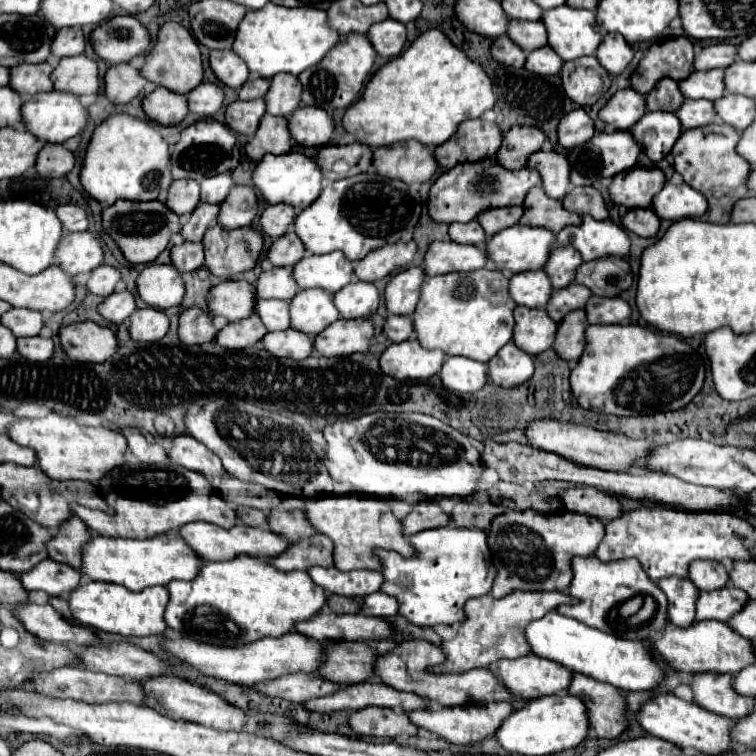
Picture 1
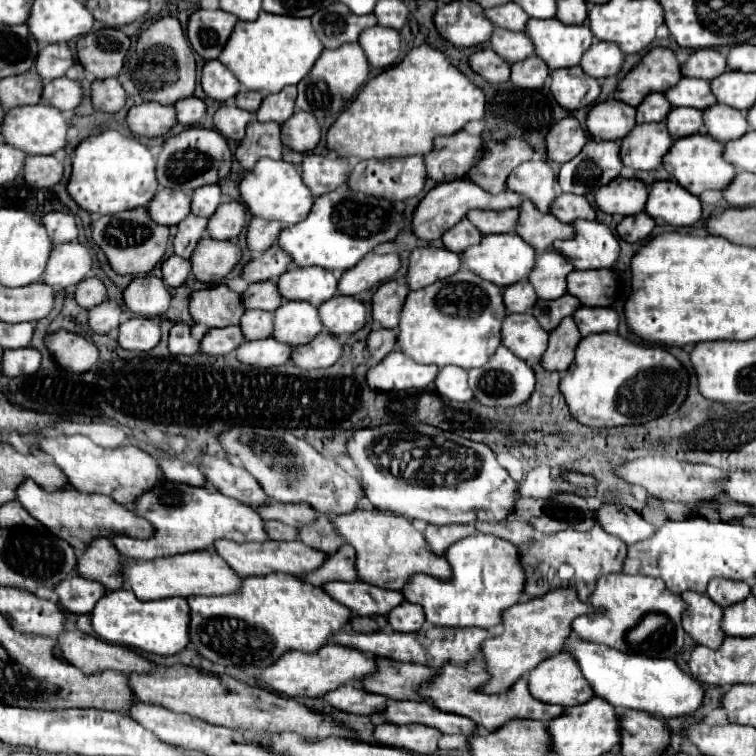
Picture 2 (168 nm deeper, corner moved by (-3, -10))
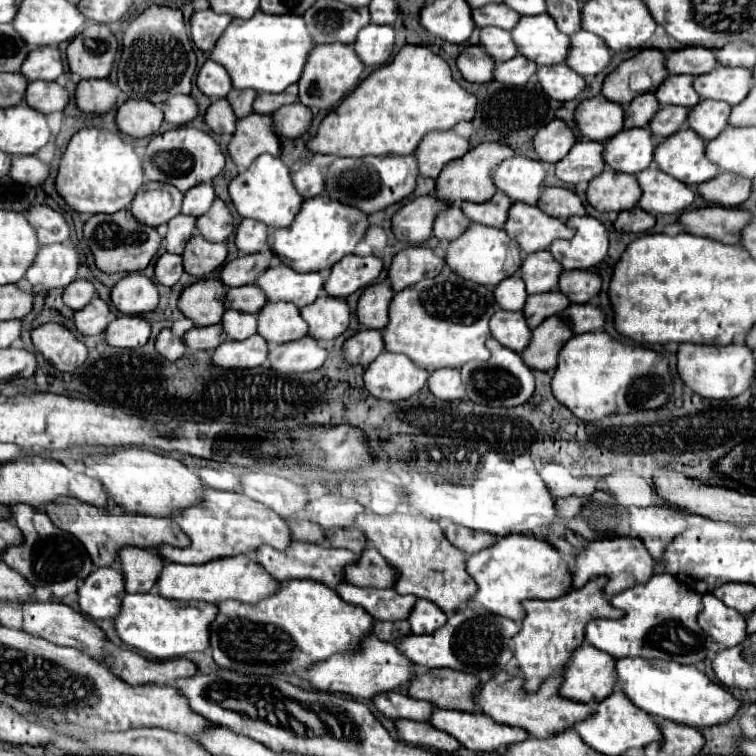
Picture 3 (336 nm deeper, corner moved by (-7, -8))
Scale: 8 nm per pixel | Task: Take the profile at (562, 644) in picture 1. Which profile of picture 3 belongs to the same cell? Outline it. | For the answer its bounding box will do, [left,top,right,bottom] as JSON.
[617,658,739,728]

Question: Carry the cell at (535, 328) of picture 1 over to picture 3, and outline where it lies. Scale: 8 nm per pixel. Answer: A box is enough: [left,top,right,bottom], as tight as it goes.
[489,310,531,354]

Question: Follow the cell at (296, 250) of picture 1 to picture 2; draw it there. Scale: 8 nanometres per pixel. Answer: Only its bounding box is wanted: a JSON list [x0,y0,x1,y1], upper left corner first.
[239,244,291,284]

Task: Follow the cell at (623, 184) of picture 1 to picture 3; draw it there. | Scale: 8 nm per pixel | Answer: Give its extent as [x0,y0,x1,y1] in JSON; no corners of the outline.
[587,166,641,212]

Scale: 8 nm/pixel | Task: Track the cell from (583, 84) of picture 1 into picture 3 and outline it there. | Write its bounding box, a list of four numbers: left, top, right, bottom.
[537,64,587,102]

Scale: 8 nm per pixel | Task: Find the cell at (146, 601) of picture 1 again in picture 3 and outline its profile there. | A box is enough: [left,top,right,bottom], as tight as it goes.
[113,594,217,660]

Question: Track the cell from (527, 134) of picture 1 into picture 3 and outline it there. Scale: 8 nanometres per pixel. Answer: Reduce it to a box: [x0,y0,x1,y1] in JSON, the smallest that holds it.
[437,142,515,202]

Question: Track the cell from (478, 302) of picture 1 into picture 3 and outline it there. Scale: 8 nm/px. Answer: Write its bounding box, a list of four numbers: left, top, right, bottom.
[383,270,497,372]

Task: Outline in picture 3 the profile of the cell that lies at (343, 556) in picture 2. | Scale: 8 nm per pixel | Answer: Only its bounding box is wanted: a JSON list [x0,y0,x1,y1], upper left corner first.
[345,544,397,588]

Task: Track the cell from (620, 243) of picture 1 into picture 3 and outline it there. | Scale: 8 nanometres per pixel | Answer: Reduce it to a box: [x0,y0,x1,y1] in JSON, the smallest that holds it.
[551,216,609,270]

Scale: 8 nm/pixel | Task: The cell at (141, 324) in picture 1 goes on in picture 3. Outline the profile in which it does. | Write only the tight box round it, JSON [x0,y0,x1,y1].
[105,316,151,348]

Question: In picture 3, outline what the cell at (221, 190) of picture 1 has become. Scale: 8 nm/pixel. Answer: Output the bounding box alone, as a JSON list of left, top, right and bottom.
[181,184,217,218]

